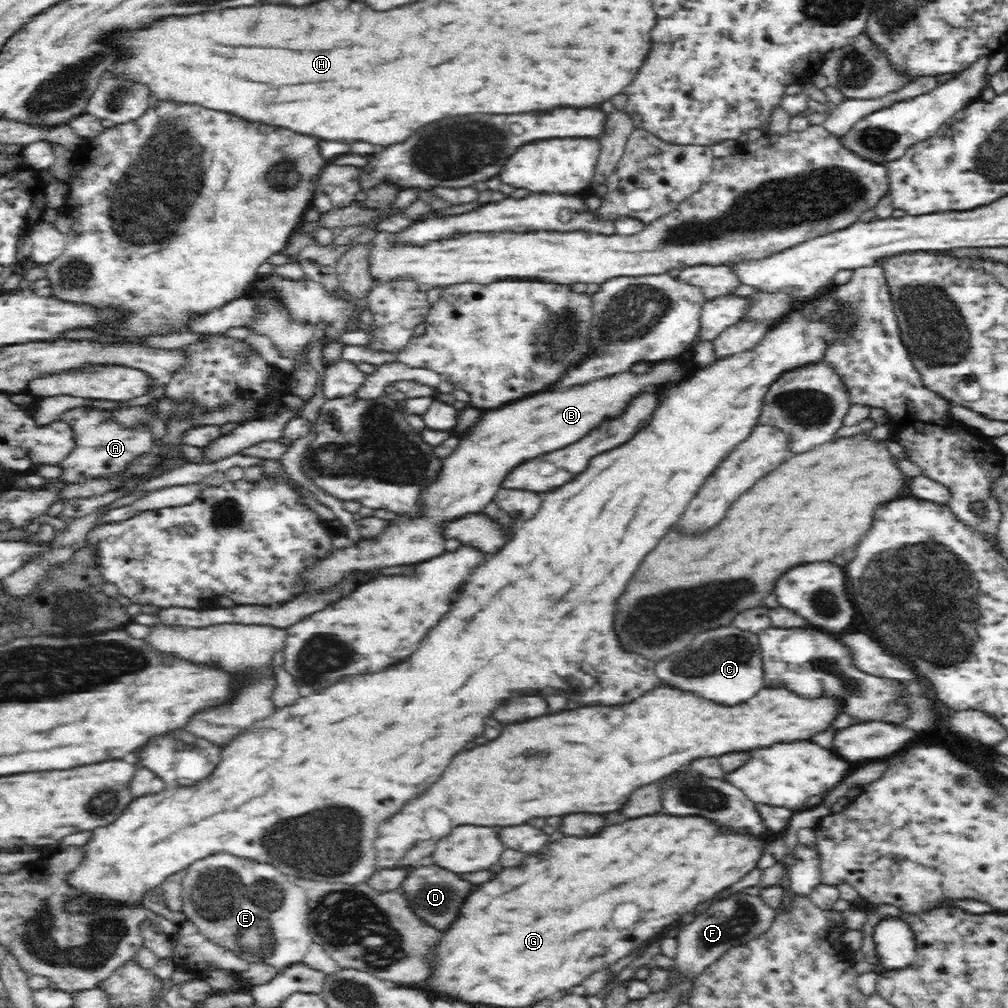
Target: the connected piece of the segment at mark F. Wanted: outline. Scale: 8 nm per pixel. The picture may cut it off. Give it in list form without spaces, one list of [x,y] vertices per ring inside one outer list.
[[[736,894],[734,898],[720,900],[680,930],[676,937],[677,955],[674,958],[676,963],[673,970],[683,976],[697,977],[731,948],[757,939],[774,923],[775,910],[767,905],[759,895]]]

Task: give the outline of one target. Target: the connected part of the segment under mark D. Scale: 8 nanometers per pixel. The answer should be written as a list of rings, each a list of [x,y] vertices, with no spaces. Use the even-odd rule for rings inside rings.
[[[436,864],[412,868],[408,878],[402,882],[401,888],[405,890],[411,909],[425,922],[430,923],[441,932],[444,930],[444,926],[452,924],[452,918],[456,918],[456,914],[460,912],[460,902],[470,894],[470,882],[460,880],[456,873]]]

